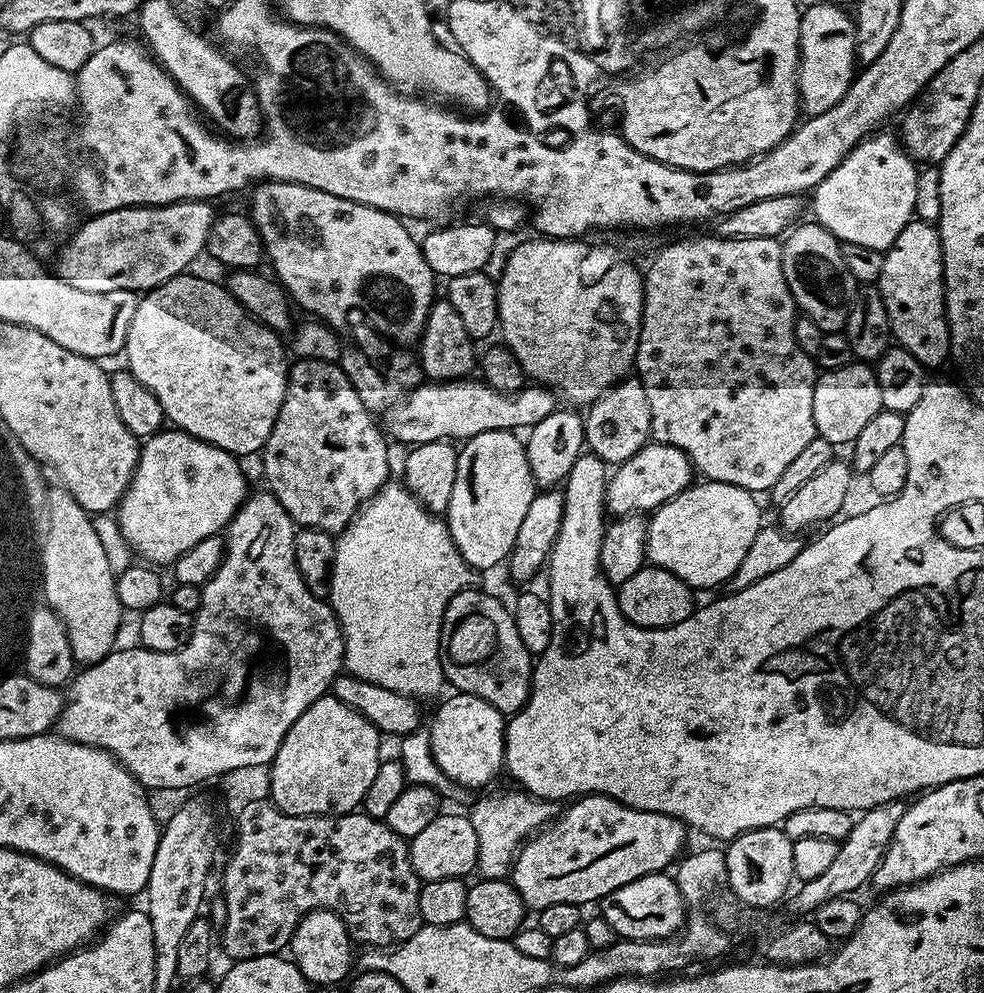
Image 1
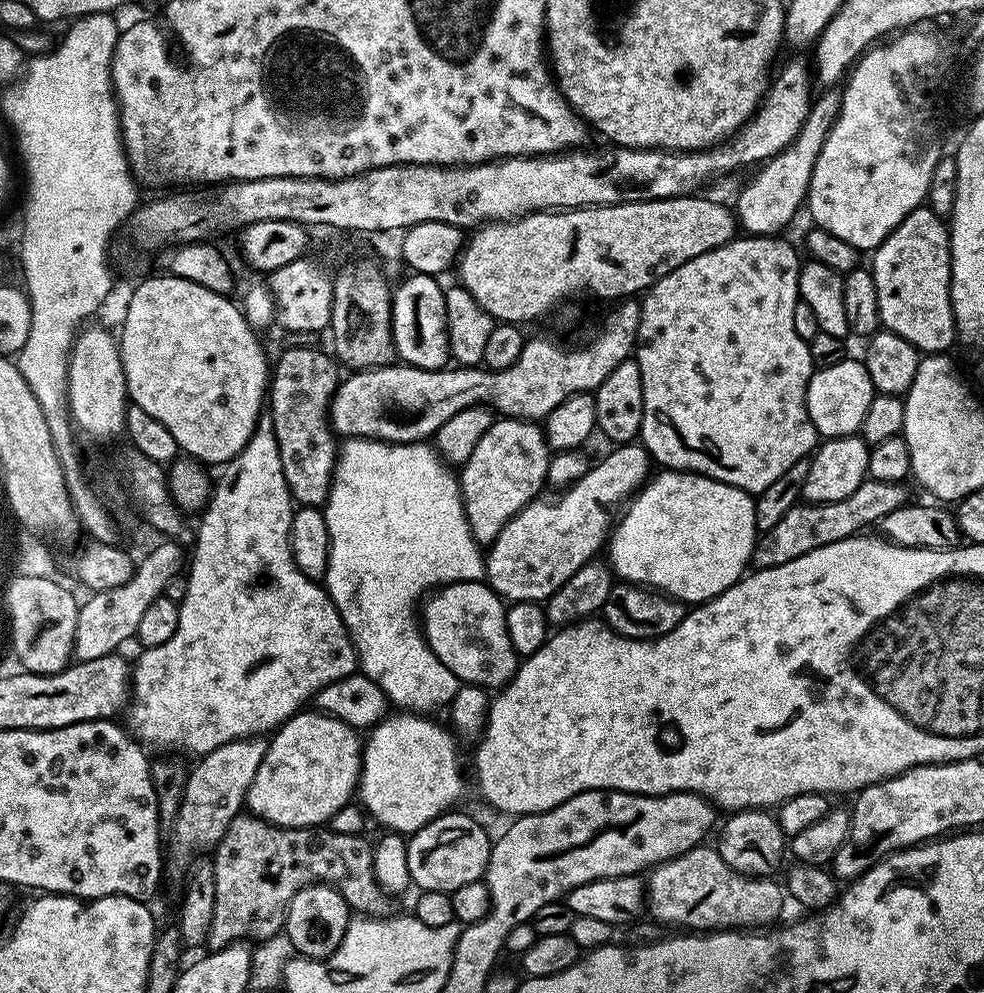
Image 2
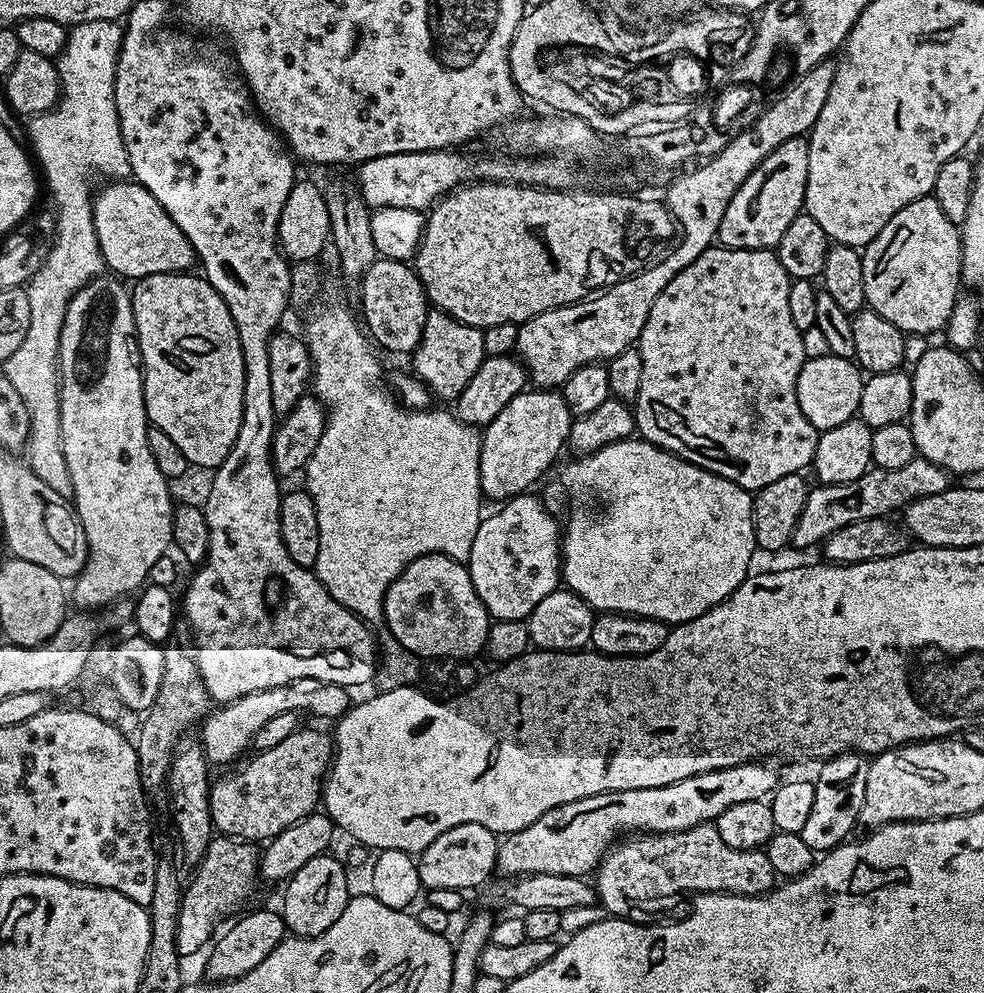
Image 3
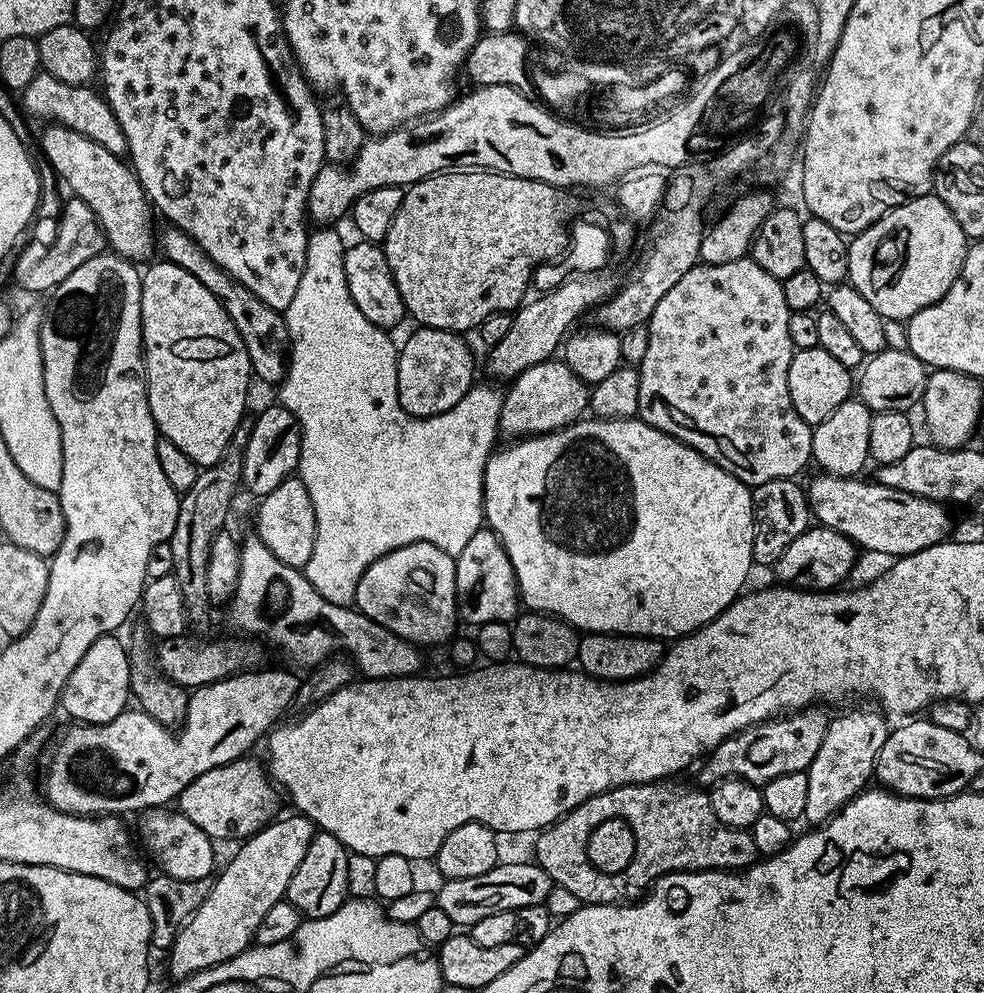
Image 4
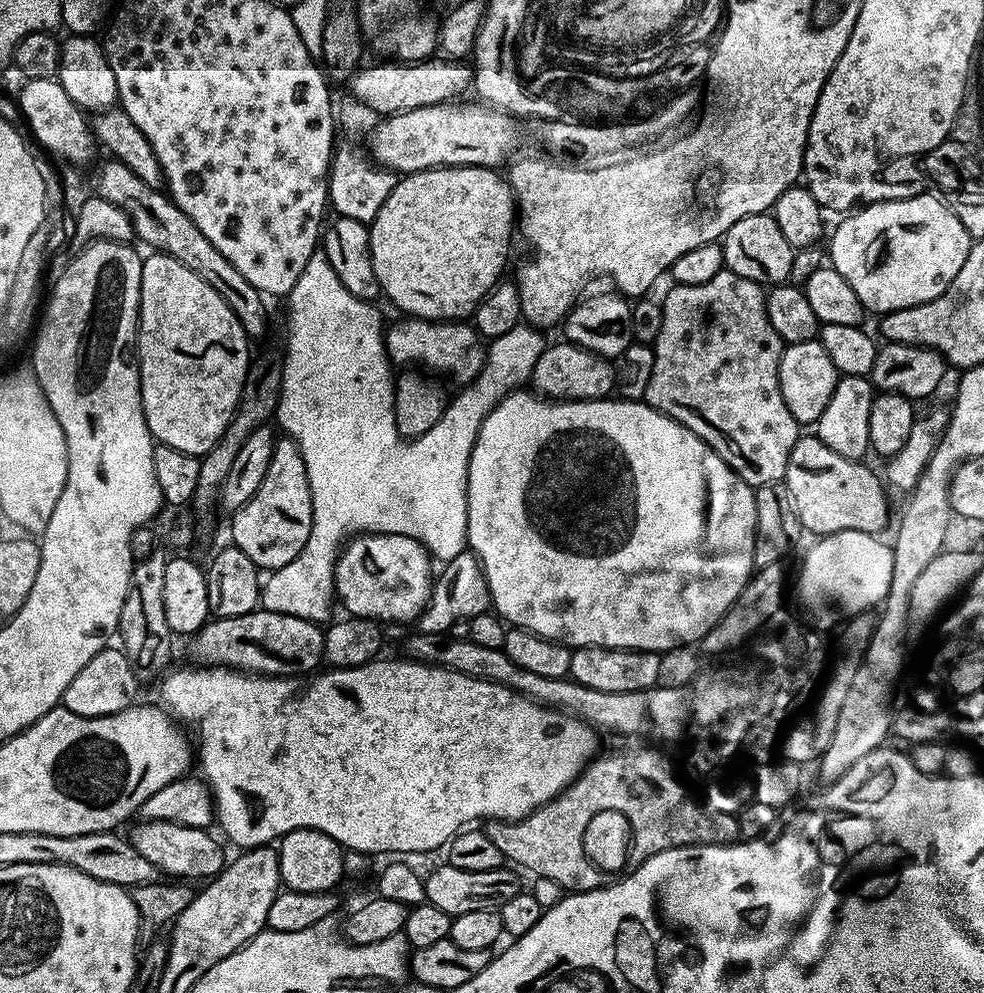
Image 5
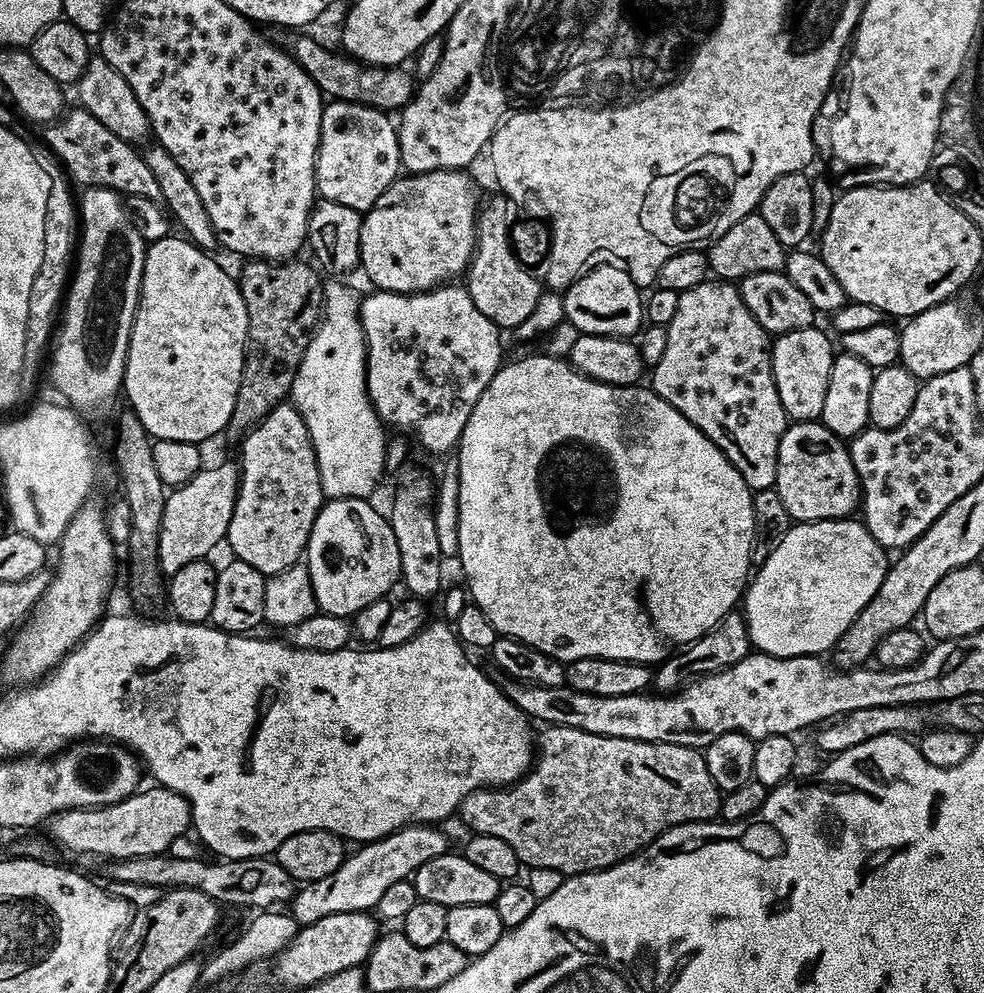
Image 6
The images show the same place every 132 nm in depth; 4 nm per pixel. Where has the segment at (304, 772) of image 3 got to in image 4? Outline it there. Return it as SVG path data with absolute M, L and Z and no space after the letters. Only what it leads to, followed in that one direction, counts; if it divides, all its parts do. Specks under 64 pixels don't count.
M252 758L232 760L214 770L206 770L189 782L178 797L178 811L202 829L213 842L253 836L277 819L281 797L265 765Z

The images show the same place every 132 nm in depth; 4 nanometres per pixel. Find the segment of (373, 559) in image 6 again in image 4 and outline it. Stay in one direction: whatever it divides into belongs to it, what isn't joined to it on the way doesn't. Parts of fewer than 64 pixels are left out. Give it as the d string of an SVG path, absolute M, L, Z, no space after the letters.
M414 542L375 560L356 587L355 607L408 643L443 644L457 635L456 562L430 542Z

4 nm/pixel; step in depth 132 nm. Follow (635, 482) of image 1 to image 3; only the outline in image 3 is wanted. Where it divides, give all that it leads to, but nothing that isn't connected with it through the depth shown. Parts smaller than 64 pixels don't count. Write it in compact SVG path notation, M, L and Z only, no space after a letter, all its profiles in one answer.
M532 495L514 496L511 500L501 503L497 507L500 509L493 516L485 515L478 526L478 534L474 534L474 546L470 546L466 561L470 582L474 582L474 590L492 620L527 621L534 606L538 606L538 602L542 602L546 594L557 591L562 580L561 521L556 521L544 509L543 502Z

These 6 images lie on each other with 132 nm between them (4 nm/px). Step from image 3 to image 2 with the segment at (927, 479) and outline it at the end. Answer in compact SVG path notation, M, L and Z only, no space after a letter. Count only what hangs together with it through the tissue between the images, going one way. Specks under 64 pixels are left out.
M867 479L858 486L850 498L842 498L838 502L825 504L809 504L797 502L790 510L786 510L786 518L770 526L770 530L759 533L756 537L756 549L752 551L751 563L757 569L782 566L786 562L794 562L794 558L802 558L802 554L810 554L810 550L818 550L818 546L830 546L830 542L842 542L846 538L863 533L875 525L886 514L898 510L898 506L909 503L910 496L901 482L882 482Z

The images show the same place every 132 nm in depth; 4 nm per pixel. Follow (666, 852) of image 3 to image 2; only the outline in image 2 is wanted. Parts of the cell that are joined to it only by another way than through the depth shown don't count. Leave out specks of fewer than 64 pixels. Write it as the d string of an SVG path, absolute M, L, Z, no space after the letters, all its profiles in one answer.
M708 847L692 848L678 858L656 865L647 873L647 915L661 925L681 924L684 930L764 930L775 925L786 901L785 889L781 885L779 888L775 879L767 876L744 876L724 861L719 850Z

